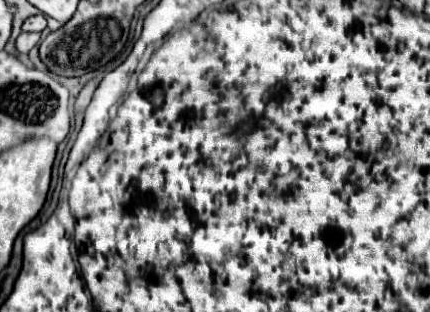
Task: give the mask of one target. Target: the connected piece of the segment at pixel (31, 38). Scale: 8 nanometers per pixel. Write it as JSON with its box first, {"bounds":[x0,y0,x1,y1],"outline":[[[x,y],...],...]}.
{"bounds":[16,32,40,54],"outline":[[[22,32],[22,34],[16,38],[16,50],[18,50],[20,54],[28,54],[30,48],[32,48],[38,40],[40,40],[40,34],[26,34],[26,32]]]}

